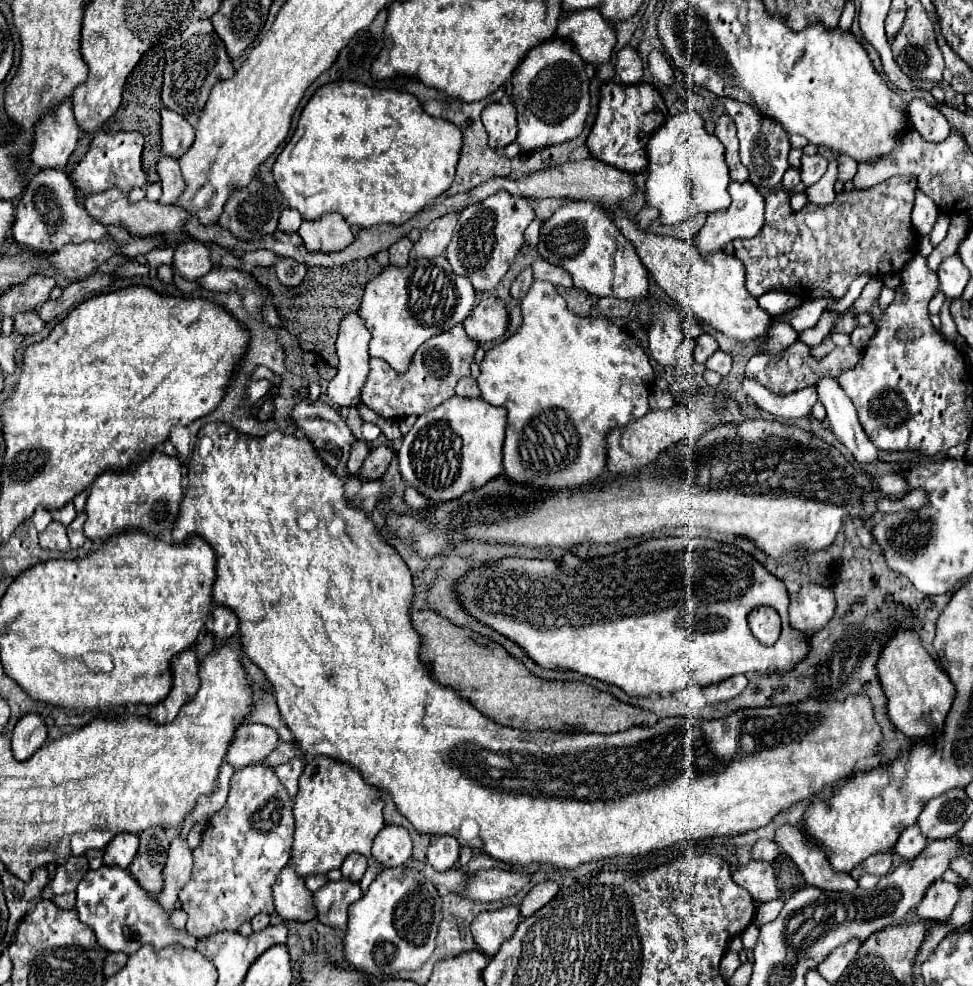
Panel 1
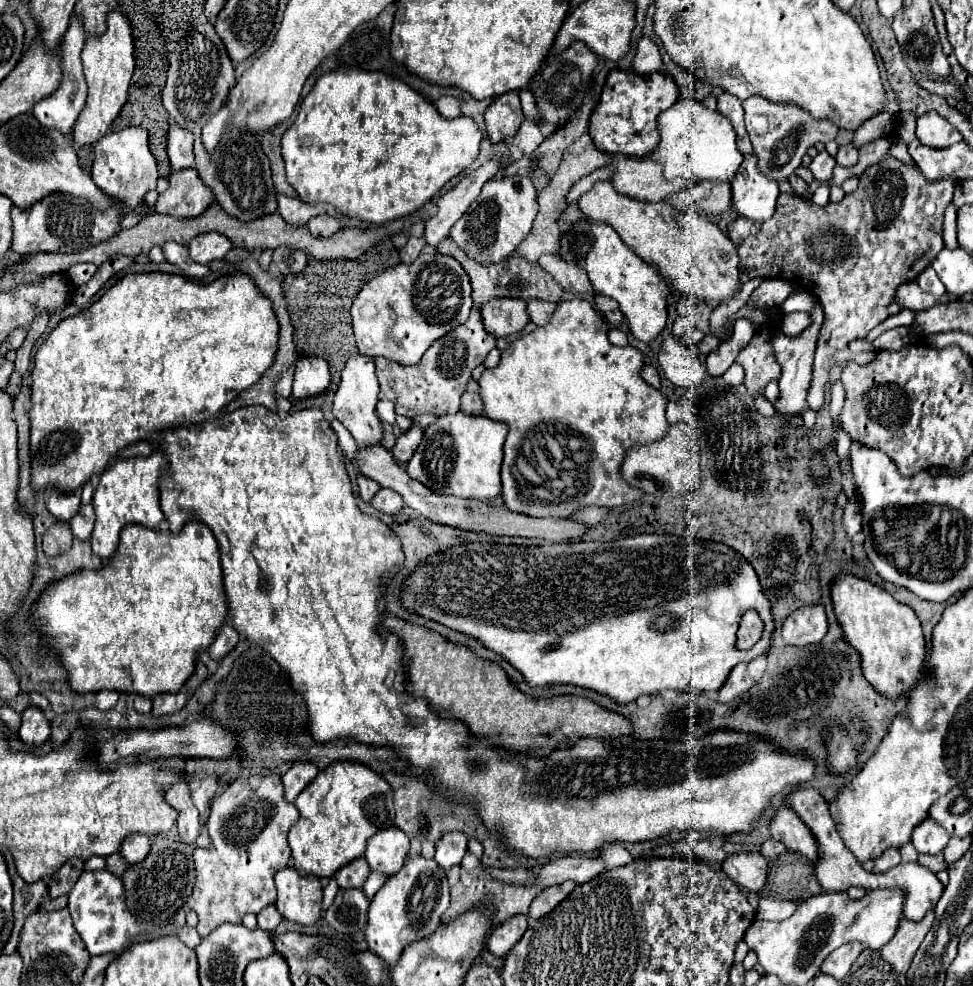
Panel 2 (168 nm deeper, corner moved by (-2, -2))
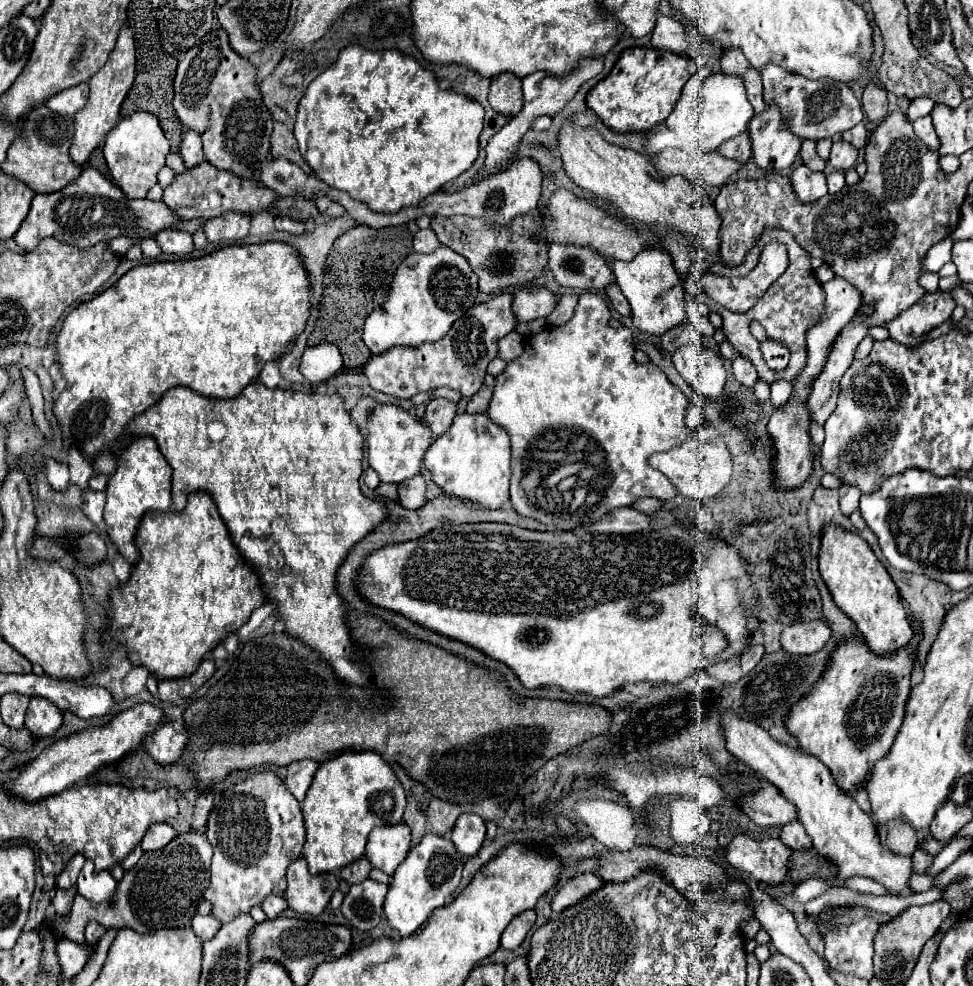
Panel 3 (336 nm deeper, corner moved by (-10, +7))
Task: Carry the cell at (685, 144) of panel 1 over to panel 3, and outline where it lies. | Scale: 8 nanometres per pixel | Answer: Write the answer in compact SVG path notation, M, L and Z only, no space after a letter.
M712 73L702 81L698 95L682 95L670 113L666 125L674 129L678 135L692 135L692 125L696 125L696 141L700 151L716 151L726 139L736 137L738 133L748 129L748 121L752 119L752 105L746 97L744 81L736 75Z

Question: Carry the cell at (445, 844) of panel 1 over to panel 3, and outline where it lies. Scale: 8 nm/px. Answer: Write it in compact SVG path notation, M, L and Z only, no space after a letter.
M464 813L458 817L452 829L452 841L456 849L464 855L476 855L486 837L486 823L474 813Z

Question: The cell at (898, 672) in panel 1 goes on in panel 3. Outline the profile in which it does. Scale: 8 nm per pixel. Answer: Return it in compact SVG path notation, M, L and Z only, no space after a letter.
M836 523L822 527L820 535L820 575L834 599L834 603L856 623L858 631L868 641L870 649L878 655L902 649L912 639L908 625L908 609L900 601L898 589L888 575L886 567L876 559L870 545L858 535L850 533Z

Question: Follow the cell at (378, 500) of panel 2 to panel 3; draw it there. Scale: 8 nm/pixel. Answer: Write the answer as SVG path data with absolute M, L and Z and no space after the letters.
M416 475L416 477L400 483L398 493L400 493L400 505L406 509L420 509L428 501L426 499L426 481L422 475Z

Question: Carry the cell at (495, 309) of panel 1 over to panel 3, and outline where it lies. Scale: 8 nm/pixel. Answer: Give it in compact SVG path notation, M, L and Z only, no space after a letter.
M522 287L514 295L514 313L518 321L548 317L558 303L558 295L548 287Z

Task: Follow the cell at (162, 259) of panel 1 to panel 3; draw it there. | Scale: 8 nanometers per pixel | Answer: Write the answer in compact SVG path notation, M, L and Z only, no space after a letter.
M150 237L150 239L144 239L142 243L140 243L140 249L142 249L142 253L144 253L144 257L158 257L162 251L160 251L160 247L158 247L158 243Z

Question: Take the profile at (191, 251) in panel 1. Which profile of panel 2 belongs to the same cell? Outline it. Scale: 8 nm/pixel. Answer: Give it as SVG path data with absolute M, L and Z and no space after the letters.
M204 232L192 238L188 244L190 258L198 264L210 264L212 260L222 260L230 248L232 248L230 240L218 232Z

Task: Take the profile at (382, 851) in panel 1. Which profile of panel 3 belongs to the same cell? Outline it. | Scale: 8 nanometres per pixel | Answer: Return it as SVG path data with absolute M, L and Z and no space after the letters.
M400 825L390 827L376 827L368 835L366 843L366 857L374 869L392 875L396 867L406 859L410 851L410 829Z

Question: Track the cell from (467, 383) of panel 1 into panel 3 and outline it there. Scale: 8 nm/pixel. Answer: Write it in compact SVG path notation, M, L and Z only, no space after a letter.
M486 375L484 385L478 389L478 393L466 405L466 413L486 413L488 403L490 403L490 397L494 393L494 383L496 383L496 379L492 375Z

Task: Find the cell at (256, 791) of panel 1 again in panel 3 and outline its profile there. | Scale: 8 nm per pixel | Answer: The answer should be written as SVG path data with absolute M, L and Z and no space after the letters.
M256 773L216 797L206 837L214 849L214 857L204 899L212 903L212 915L228 923L238 913L260 905L266 895L284 895L286 869L302 857L306 837L302 807L274 773Z

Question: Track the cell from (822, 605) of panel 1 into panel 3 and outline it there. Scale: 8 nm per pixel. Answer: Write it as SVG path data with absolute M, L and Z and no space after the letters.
M808 621L808 623L796 623L784 629L780 643L782 649L790 655L812 655L820 651L826 641L830 639L830 627L826 621Z

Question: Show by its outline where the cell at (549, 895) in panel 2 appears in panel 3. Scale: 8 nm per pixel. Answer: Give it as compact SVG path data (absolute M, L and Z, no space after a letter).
M582 873L578 877L574 877L566 885L562 885L562 889L554 895L552 911L560 913L560 911L576 905L578 901L582 901L584 897L588 897L592 891L600 889L602 885L604 885L604 881L598 875L592 875L592 873Z

